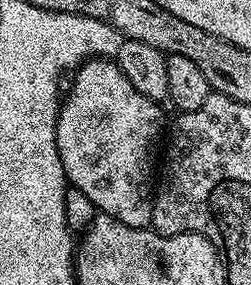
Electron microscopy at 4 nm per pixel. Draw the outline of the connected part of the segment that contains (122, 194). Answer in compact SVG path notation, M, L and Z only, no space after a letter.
M93 56L80 63L71 75L72 87L67 87L60 103L60 115L56 117L56 143L58 144L58 156L62 160L64 176L68 179L71 189L83 192L90 196L90 200L101 214L114 216L114 220L122 220L122 224L130 224L134 228L148 228L152 225L152 199L154 197L154 174L152 178L152 157L156 154L156 141L160 138L160 109L161 103L150 100L126 80L122 68L115 60L108 56Z

